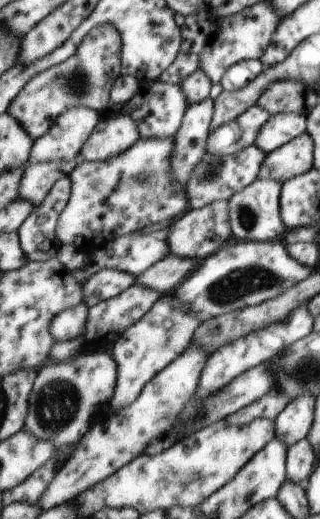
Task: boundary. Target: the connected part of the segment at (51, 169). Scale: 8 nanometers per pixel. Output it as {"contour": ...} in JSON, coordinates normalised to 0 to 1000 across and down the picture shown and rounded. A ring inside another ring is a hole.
{"contour":[[[244,306],[84,316],[59,349],[53,383],[78,383],[84,391],[122,397],[156,372],[172,349],[216,339],[244,316]]]}

